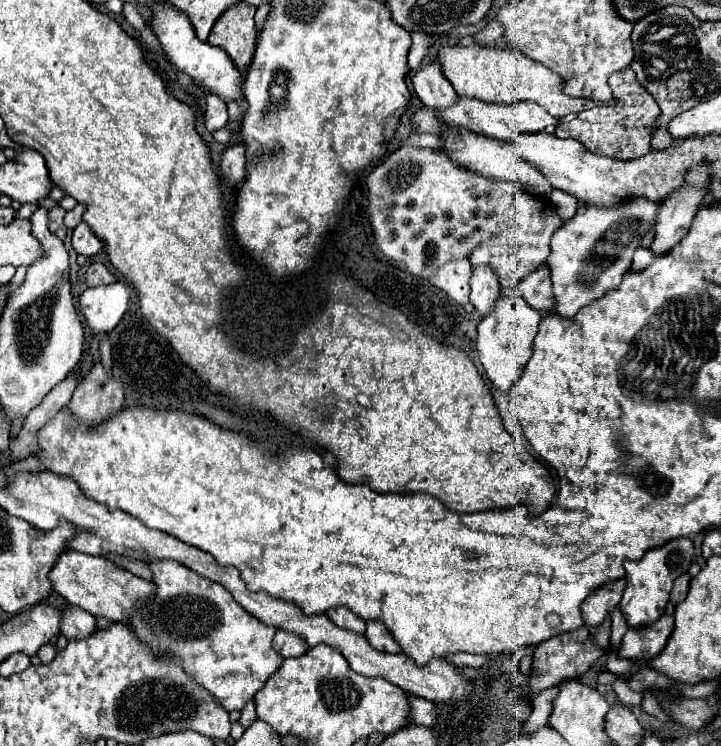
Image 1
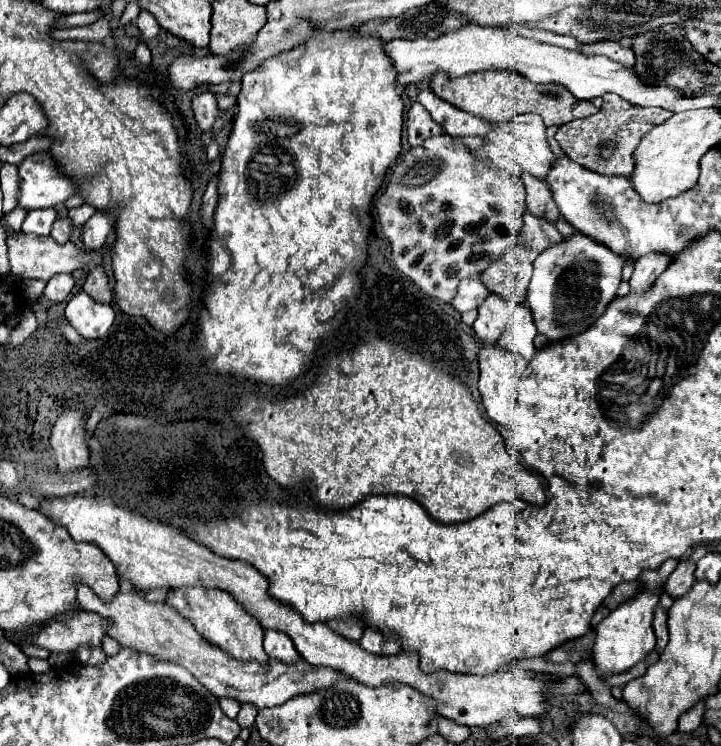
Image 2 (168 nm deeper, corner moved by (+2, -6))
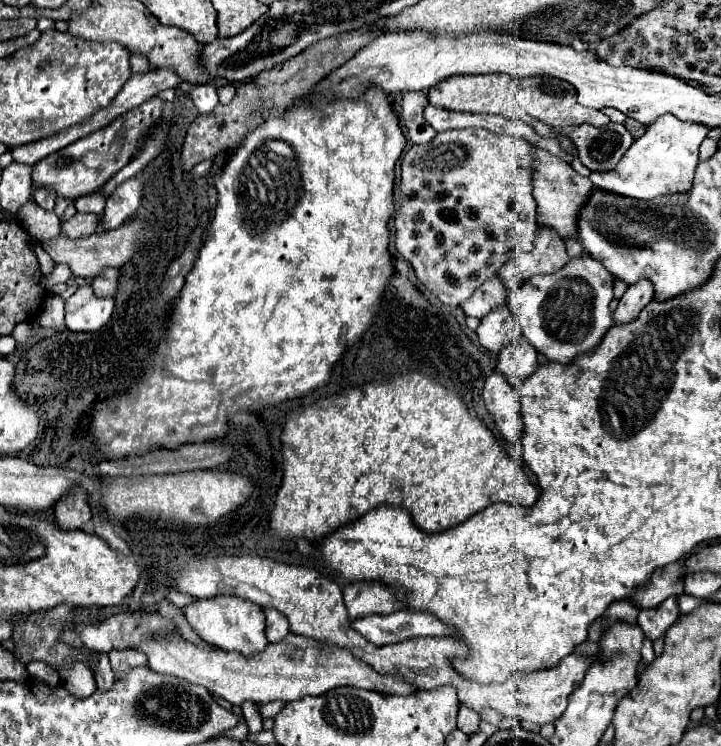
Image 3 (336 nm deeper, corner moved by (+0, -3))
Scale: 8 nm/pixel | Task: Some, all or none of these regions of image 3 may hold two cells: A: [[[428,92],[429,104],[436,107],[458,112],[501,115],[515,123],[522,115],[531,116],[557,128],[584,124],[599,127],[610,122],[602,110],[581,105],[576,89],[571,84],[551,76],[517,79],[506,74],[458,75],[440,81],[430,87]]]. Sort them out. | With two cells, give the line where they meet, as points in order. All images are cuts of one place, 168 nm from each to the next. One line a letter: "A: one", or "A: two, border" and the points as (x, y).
A: one

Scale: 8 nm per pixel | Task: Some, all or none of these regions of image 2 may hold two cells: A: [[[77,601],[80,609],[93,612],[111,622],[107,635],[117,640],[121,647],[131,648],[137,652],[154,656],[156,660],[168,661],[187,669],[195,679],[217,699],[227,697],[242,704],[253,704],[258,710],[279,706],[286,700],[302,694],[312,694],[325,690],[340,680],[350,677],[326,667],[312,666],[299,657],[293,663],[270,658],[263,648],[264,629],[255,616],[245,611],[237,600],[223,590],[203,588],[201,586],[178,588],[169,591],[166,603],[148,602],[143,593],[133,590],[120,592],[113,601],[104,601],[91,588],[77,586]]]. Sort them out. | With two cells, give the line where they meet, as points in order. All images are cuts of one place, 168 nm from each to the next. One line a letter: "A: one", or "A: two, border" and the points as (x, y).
A: two, border (165, 603), (184, 617), (204, 639), (235, 658), (265, 662), (269, 656)

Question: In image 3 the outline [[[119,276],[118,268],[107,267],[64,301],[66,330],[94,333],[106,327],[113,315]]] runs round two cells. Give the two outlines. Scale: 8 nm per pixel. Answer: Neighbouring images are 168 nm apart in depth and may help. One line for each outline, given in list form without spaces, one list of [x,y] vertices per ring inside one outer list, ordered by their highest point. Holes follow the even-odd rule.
[[[107,267],[100,271],[99,275],[92,278],[90,286],[99,298],[114,298],[118,292],[118,278],[120,271],[118,268]]]
[[[89,284],[64,301],[66,330],[94,333],[105,328],[113,315],[114,298],[99,298]]]

